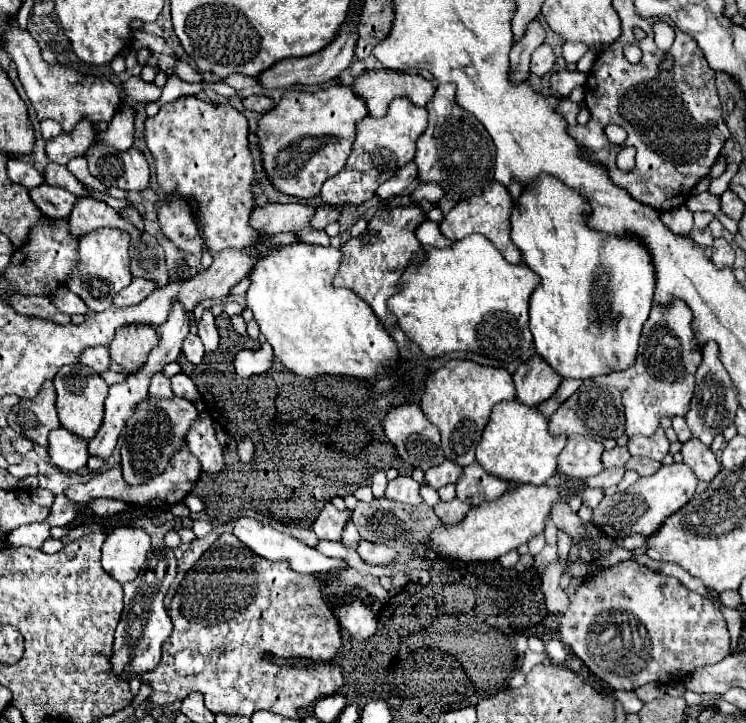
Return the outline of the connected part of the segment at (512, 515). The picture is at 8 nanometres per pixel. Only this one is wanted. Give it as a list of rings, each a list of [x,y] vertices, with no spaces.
[[[522,484],[522,488],[510,488],[498,500],[472,508],[466,516],[466,522],[456,526],[442,526],[432,532],[428,546],[440,556],[454,556],[462,562],[496,560],[502,554],[516,550],[520,544],[528,544],[532,536],[542,534],[552,512],[552,504],[558,502],[560,496],[560,488],[548,484]]]

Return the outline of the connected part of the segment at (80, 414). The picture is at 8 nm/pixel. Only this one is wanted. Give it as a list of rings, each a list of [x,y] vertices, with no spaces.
[[[68,364],[68,366],[62,366],[60,372],[54,376],[54,388],[58,394],[56,410],[58,410],[62,426],[66,430],[90,440],[102,424],[104,398],[108,394],[106,380],[86,364]]]

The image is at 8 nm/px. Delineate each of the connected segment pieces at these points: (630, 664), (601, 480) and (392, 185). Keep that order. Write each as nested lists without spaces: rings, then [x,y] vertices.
[[[632,560],[584,580],[576,594],[570,596],[570,606],[560,618],[560,638],[614,690],[636,690],[648,682],[680,682],[692,670],[720,662],[726,656],[726,648],[730,648],[730,634],[722,612],[716,610],[708,598],[688,590],[676,578],[654,572]]]
[[[608,468],[608,470],[602,470],[600,474],[592,476],[592,478],[586,478],[584,484],[590,488],[596,488],[596,486],[598,488],[610,488],[622,480],[624,472],[626,472],[626,468]]]
[[[414,162],[406,164],[402,170],[398,170],[398,174],[394,178],[390,178],[388,182],[384,182],[378,190],[376,190],[376,196],[380,200],[386,200],[386,198],[392,198],[392,196],[398,196],[402,194],[410,182],[416,178],[416,168],[414,168]]]

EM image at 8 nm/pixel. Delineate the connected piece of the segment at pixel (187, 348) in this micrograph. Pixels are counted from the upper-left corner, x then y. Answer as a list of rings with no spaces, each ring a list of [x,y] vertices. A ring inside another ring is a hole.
[[[188,334],[186,340],[184,340],[184,346],[182,346],[182,352],[186,354],[186,358],[192,364],[198,364],[198,362],[202,362],[204,346],[202,346],[202,342],[200,342],[200,338],[196,334]]]

